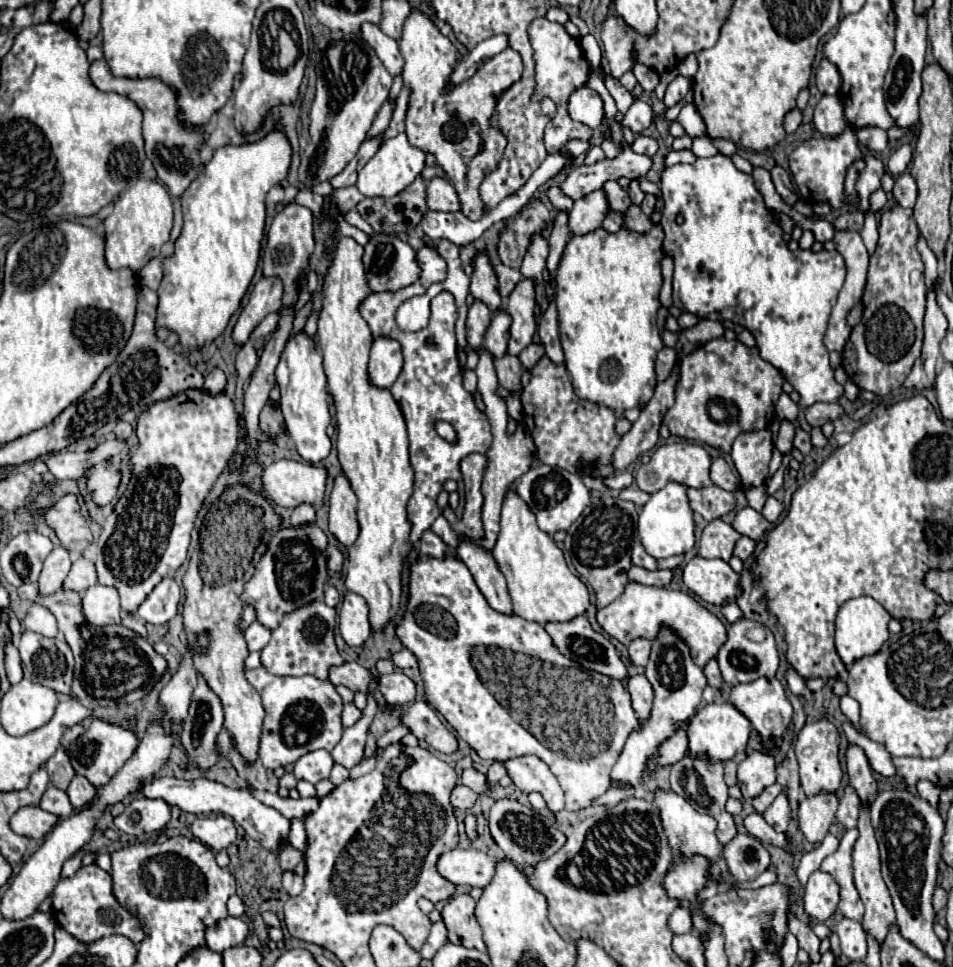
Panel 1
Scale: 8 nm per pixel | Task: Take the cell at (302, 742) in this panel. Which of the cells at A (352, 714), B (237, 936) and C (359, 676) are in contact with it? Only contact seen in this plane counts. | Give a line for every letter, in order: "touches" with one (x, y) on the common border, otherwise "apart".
A: touches (340, 717)
B: apart
C: touches (331, 682)

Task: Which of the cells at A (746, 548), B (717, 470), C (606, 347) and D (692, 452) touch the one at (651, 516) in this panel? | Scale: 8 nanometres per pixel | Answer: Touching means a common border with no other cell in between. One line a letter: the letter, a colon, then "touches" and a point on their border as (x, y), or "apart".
A: apart
B: apart
C: apart
D: touches (670, 482)

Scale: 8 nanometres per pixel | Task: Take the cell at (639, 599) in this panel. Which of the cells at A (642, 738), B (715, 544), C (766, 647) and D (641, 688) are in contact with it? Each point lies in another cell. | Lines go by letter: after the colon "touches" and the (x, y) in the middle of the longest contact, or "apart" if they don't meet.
A: touches (683, 641)
B: apart
C: touches (723, 641)
D: apart

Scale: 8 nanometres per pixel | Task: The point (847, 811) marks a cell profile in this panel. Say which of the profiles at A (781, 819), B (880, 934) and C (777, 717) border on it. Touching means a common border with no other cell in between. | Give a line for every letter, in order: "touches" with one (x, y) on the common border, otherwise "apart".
A: apart
B: touches (858, 813)
C: apart

